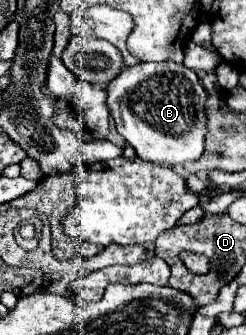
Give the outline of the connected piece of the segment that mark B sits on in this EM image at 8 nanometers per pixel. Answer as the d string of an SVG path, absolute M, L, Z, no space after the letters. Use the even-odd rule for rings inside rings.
M163 61L163 63L139 63L135 67L125 67L113 81L107 85L107 107L115 121L119 135L135 149L137 157L143 161L153 161L161 165L183 165L187 161L197 161L205 149L207 117L205 117L205 99L207 93L197 79L197 73L181 63Z

